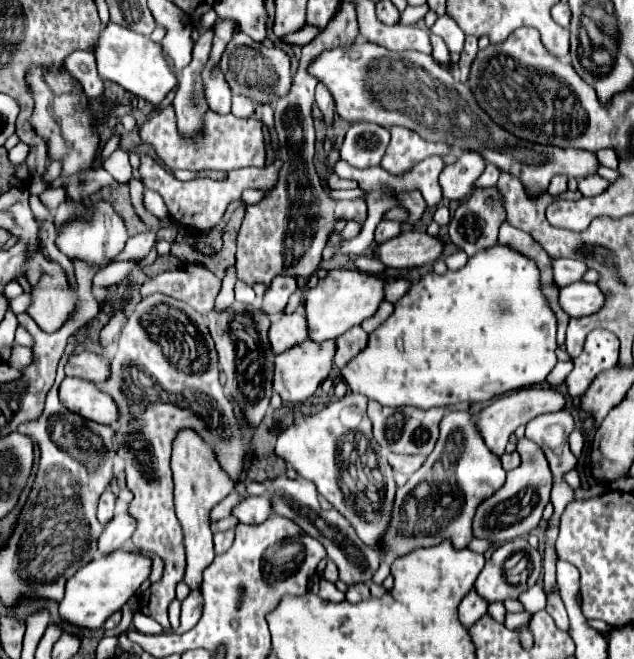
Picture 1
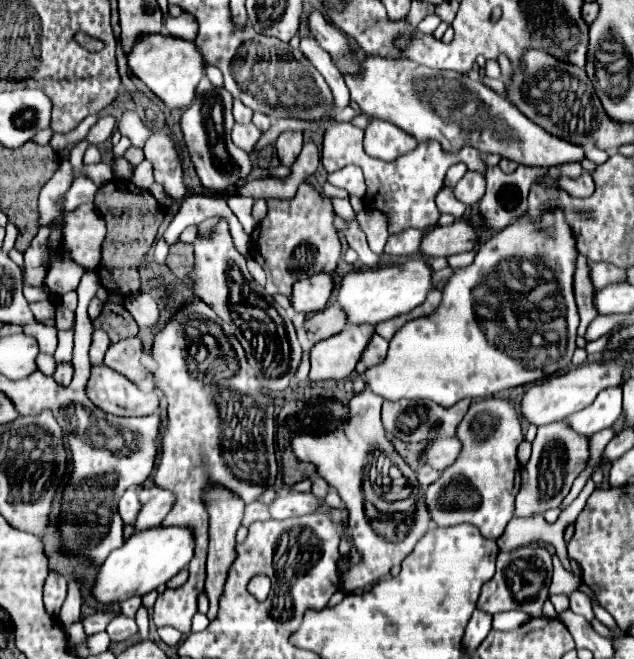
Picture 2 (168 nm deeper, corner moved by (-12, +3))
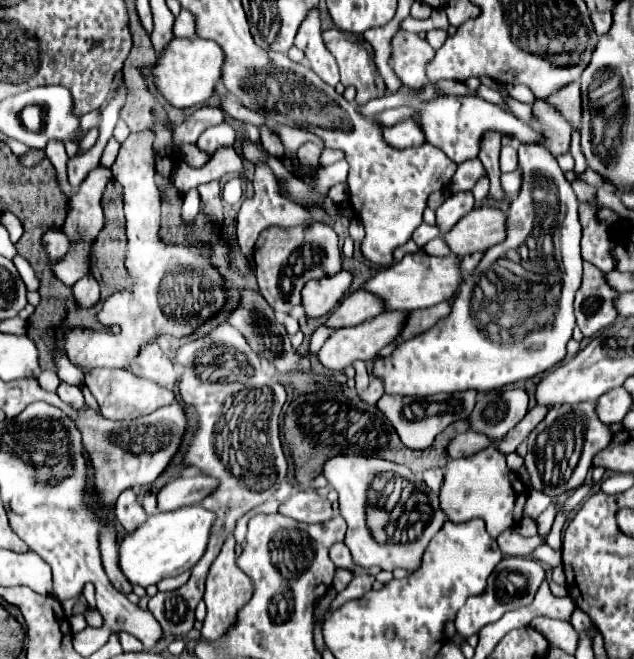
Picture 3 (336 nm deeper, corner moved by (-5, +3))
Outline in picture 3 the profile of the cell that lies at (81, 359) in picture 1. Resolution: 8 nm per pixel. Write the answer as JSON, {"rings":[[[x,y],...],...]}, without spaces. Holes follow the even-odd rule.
{"rings":[[[157,344],[145,346],[139,356],[133,360],[131,368],[133,374],[141,378],[149,378],[161,386],[169,386],[177,382],[177,370],[171,358],[167,358]]]}

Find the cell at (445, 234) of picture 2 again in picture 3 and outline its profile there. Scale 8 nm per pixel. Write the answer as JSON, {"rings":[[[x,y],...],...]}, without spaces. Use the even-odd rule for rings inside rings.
{"rings":[[[489,206],[475,208],[453,226],[453,232],[447,232],[443,238],[457,256],[485,252],[493,244],[505,240],[505,212]]]}

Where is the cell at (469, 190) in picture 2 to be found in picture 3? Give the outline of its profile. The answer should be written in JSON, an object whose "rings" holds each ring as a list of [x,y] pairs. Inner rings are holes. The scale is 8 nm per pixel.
{"rings":[[[457,192],[451,194],[439,208],[437,208],[437,230],[443,236],[447,230],[451,230],[465,214],[473,210],[473,194],[471,192]]]}

